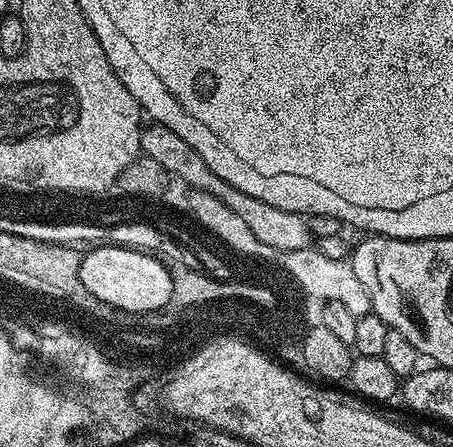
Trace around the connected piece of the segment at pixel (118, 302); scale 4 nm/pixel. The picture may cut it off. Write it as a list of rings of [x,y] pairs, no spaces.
[[[95,245],[80,261],[80,279],[93,297],[111,306],[155,311],[166,305],[171,297],[171,275],[168,268],[155,255],[144,250],[120,245]]]

